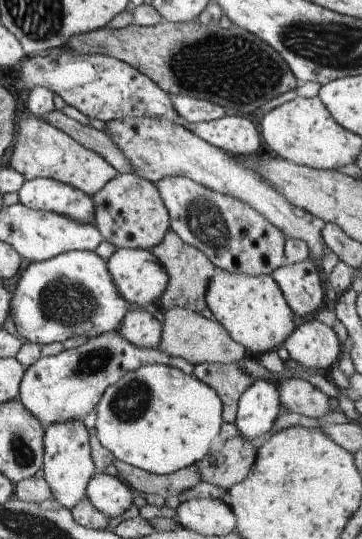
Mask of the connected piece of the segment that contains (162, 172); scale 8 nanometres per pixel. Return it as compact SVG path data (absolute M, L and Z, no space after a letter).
M128 117L106 122L105 133L109 134L110 139L120 147L124 157L132 163L134 174L140 178L158 183L166 177L186 177L198 185L204 185L210 191L234 197L252 207L274 227L278 227L284 233L286 240L304 241L310 249L309 258L315 264L323 261L326 247L322 245L321 232L325 222L320 217L292 206L282 193L278 193L268 181L264 181L256 171L252 171L251 166L240 165L234 157L204 142L204 139L200 139L186 127L160 117Z

